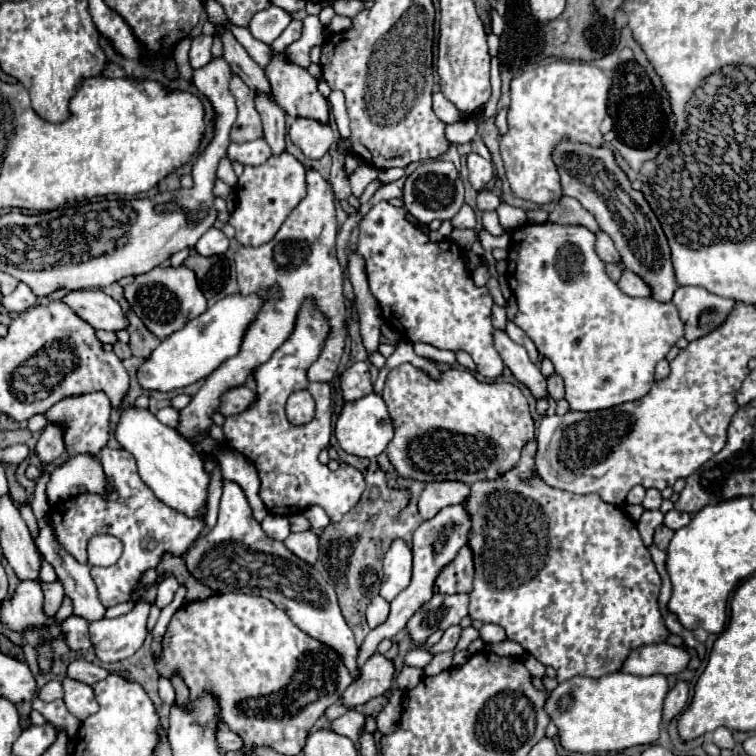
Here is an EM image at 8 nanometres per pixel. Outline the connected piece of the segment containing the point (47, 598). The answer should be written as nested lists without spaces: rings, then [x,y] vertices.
[[[52,581],[52,583],[40,583],[42,585],[42,593],[44,593],[44,611],[52,617],[56,615],[56,611],[62,605],[62,597],[64,597],[64,587],[60,585],[60,581]]]

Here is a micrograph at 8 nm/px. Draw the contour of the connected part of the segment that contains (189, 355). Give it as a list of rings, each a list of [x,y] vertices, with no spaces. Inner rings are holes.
[[[232,297],[220,299],[200,317],[188,321],[180,331],[166,337],[144,363],[138,367],[138,383],[148,391],[174,391],[208,377],[222,361],[234,357],[240,349],[244,329],[252,323],[260,309],[260,297]]]

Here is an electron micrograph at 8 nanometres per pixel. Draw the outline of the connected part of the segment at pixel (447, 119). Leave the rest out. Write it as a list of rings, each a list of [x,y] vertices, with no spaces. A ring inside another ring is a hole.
[[[436,89],[432,93],[434,99],[434,113],[444,121],[444,123],[456,123],[460,121],[460,111],[440,93],[440,89]]]

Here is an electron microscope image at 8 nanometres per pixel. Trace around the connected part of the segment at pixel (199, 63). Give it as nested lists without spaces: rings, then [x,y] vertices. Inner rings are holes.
[[[198,35],[192,39],[192,47],[190,47],[190,65],[192,69],[204,67],[210,59],[212,59],[212,35]]]

